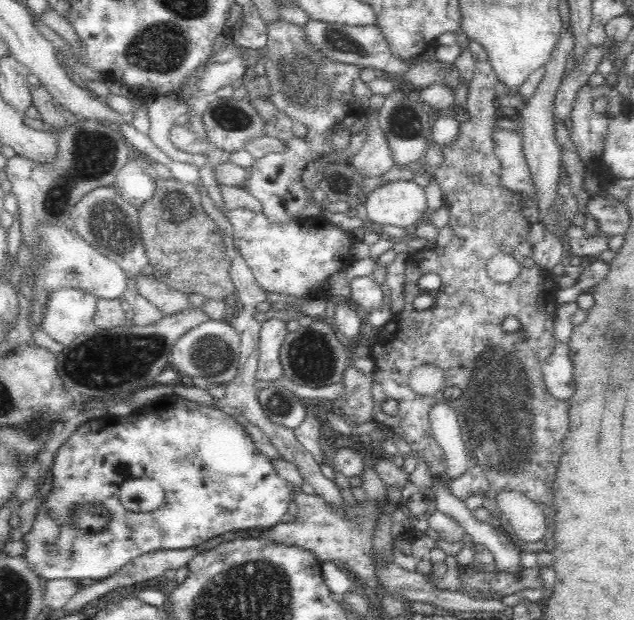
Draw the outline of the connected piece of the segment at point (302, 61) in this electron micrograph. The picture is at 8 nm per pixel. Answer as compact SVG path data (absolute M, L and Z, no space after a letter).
M287 21L268 27L269 63L265 65L274 100L289 117L299 120L310 129L309 142L316 155L325 155L331 148L331 141L324 142L323 132L335 134L349 130L361 115L366 114L358 107L350 85L358 76L358 69L352 64L332 64L312 53L303 42L299 26Z

